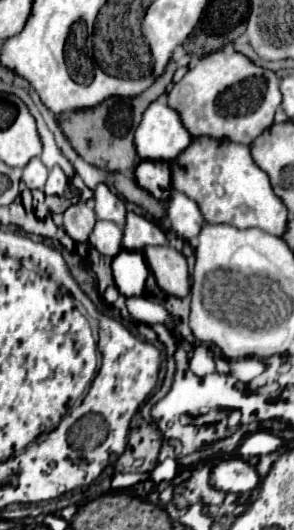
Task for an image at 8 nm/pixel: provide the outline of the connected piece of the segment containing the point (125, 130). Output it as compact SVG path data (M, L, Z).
M170 58L164 74L158 76L154 80L154 84L148 90L144 90L142 94L126 96L126 98L124 96L110 96L94 108L62 112L58 116L58 124L60 124L62 132L66 134L66 138L70 140L72 148L78 152L78 156L84 158L88 164L98 166L106 172L122 172L122 170L136 168L136 164L140 162L140 158L136 156L136 150L134 150L136 124L140 124L140 116L142 116L144 108L148 108L148 104L152 100L156 100L158 96L162 96L166 92L166 86L172 82L174 70L176 70L176 64Z

